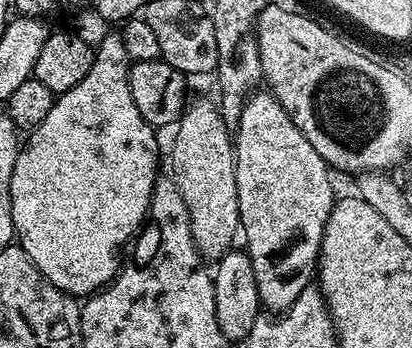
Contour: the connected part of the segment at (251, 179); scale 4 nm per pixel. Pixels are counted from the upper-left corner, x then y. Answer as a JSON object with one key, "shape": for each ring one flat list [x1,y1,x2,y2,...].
{"shape":[[259,90,246,101,244,110,240,114,240,122,233,133,232,139,234,141,234,165,236,166,236,194,240,202,240,232,244,240,246,236,244,251,250,256,252,274,256,274,258,303,265,311,266,308,270,311,267,313,281,314,285,312,288,306,292,306,292,302,296,302,296,298,300,298,300,294,304,294,306,288,311,287,312,281,315,279,318,267,318,251,324,238,324,226,328,222,330,211,336,203,334,184,330,181,332,169,329,164,324,162,324,158,320,158,320,154,316,154,312,142,308,142,308,138,304,138,304,134,300,134,300,126,296,126,296,122,292,122,292,118,288,118,284,106,280,106,278,99,269,90]]}

